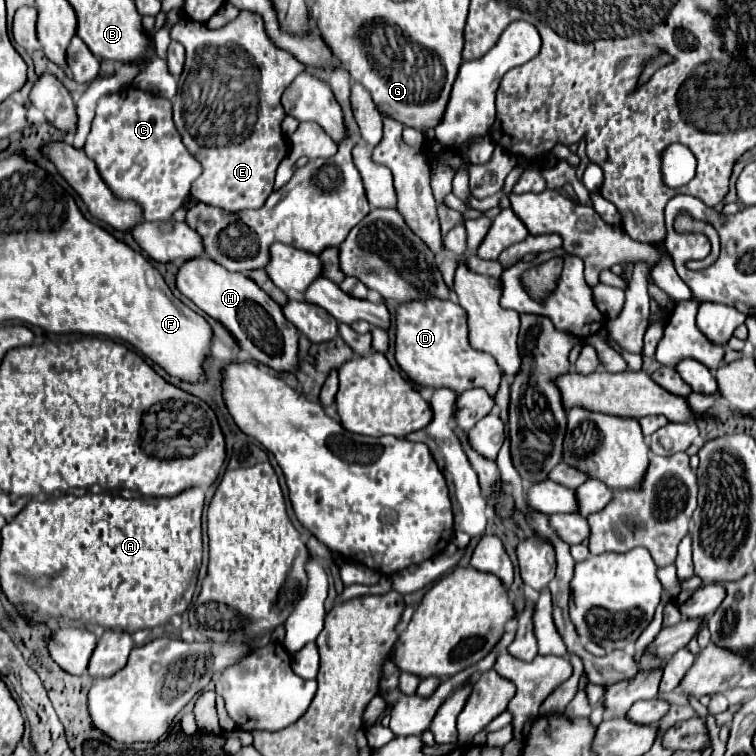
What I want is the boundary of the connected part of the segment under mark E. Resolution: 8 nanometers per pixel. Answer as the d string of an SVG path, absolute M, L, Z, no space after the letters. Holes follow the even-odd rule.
M242 10L236 16L236 20L232 20L230 24L218 30L208 30L206 24L190 22L188 18L182 18L170 30L170 38L182 42L182 46L186 48L184 72L178 78L178 92L172 98L174 122L182 136L182 142L204 168L200 178L194 180L190 194L200 202L206 202L210 206L216 206L228 212L260 208L274 188L276 168L288 150L288 142L284 140L284 134L280 130L280 122L284 118L284 110L280 102L282 90L286 90L286 86L290 84L290 78L294 78L294 74L300 74L304 66L288 50L282 50L274 46L274 42L270 42L270 38L266 38L262 16L248 10ZM232 44L240 46L252 58L260 74L258 88L256 88L256 100L258 100L256 122L252 130L248 126L244 126L246 128L244 130L242 126L222 128L218 124L218 118L206 118L210 120L210 124L200 128L202 126L200 122L204 120L204 104L198 100L198 82L200 82L200 66L202 66L200 54L206 46L222 48Z

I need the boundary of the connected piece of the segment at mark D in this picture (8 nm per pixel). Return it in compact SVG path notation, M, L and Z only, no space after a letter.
M424 300L424 302L408 302L402 304L396 312L396 362L402 368L402 372L418 386L446 386L456 392L472 390L474 386L484 388L492 398L496 398L496 392L500 388L502 372L498 370L496 360L490 354L476 352L468 342L468 324L466 324L466 312L446 300Z

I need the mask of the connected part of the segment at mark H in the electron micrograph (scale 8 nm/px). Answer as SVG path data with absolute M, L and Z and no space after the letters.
M202 256L190 258L178 268L176 288L210 318L224 324L236 338L242 352L250 358L274 370L294 370L298 366L298 330L286 320L280 304L276 304L250 276L230 272Z

